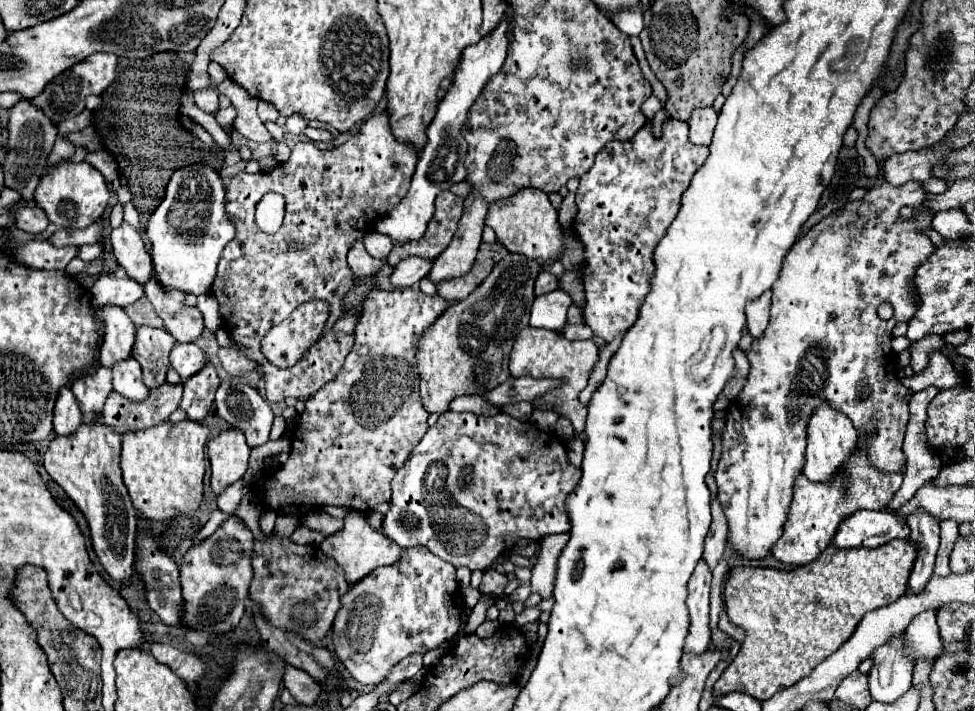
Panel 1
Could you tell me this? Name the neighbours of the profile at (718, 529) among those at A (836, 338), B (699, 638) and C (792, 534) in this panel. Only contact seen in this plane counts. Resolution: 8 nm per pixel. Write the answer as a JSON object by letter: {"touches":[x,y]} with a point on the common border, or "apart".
{"A":{"touches":[726,521]},"B":{"touches":[706,563]},"C":"apart"}

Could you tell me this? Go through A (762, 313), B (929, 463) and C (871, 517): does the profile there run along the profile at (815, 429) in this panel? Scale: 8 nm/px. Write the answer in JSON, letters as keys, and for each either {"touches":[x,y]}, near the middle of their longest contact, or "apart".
{"A":"apart","B":"apart","C":"apart"}

